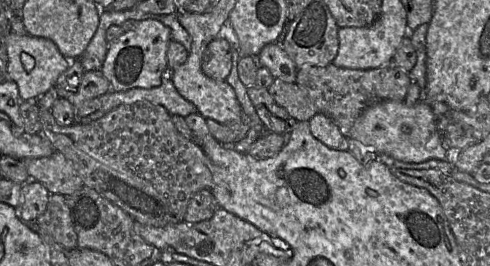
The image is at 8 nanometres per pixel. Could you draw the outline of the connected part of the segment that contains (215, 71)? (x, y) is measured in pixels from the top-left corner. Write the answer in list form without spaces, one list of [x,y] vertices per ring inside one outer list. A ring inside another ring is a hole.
[[[216,37],[209,42],[203,53],[201,67],[206,76],[226,81],[232,69],[232,48],[227,39]]]

